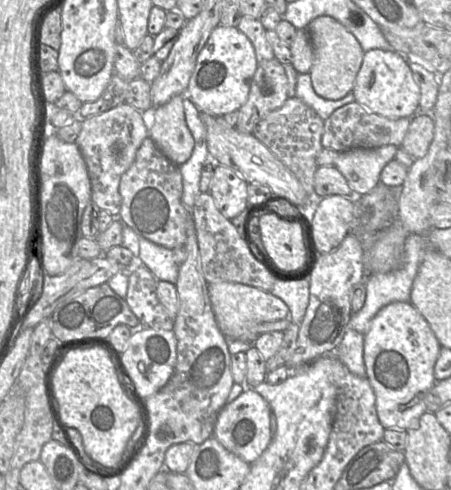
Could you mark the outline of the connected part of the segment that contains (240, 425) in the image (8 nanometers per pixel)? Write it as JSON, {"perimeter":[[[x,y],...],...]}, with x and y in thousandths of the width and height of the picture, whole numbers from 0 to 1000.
{"perimeter":[[[545,794],[514,820],[503,820],[483,845],[472,890],[506,920],[548,945],[561,945],[603,896],[601,837],[590,816],[563,794]]]}

